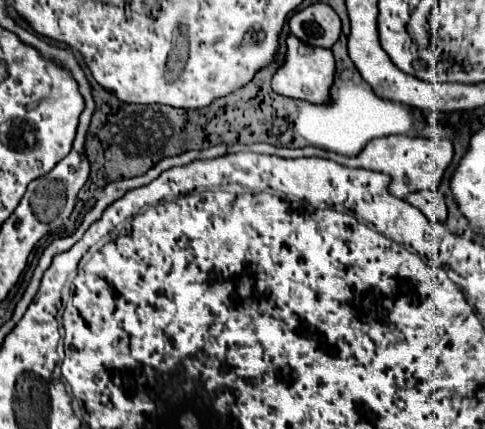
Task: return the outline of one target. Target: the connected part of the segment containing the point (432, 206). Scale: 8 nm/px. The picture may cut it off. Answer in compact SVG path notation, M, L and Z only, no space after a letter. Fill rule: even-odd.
M433 190L417 192L417 194L411 194L411 196L405 196L405 200L409 204L413 204L415 208L419 208L421 212L425 212L427 218L433 224L445 224L445 220L447 220L447 206L445 206L445 200L443 200L441 192L433 192Z

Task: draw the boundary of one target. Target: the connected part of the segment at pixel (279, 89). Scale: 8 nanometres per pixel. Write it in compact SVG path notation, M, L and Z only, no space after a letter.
M289 34L287 36L287 52L283 64L277 68L273 74L273 90L281 96L291 96L307 102L327 102L329 100L329 88L333 84L333 74L335 74L335 60L331 50L311 46L307 42L299 42L297 36Z

